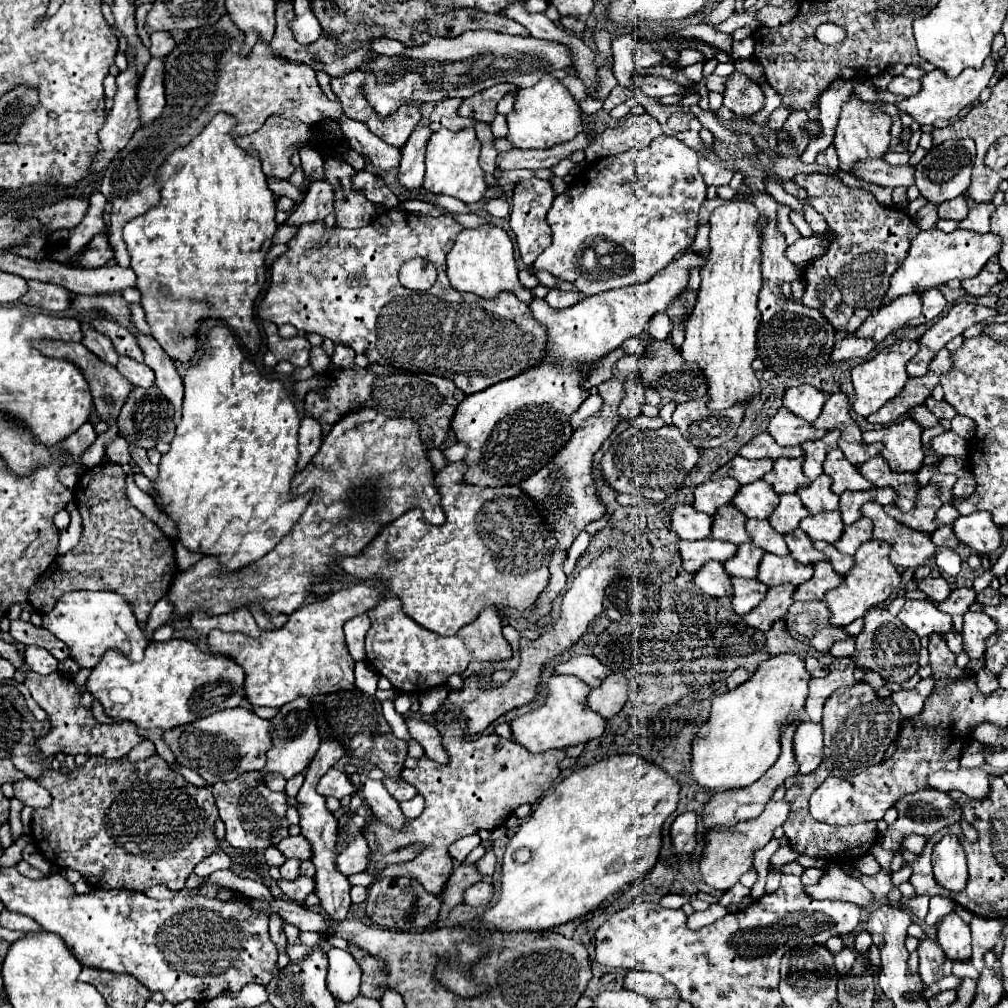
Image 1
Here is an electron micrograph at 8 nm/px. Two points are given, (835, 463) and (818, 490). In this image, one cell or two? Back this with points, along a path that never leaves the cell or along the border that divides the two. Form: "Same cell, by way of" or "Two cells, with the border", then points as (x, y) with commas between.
Two cells, with the border (824, 472), (827, 475), (829, 475), (829, 477), (833, 480), (833, 484), (831, 485), (833, 493), (836, 493), (838, 496), (840, 496)

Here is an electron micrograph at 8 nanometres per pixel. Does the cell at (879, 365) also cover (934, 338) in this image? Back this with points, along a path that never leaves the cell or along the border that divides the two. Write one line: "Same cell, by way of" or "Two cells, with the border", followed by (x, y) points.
Two cells, with the border (910, 378), (908, 376), (906, 366), (907, 363), (911, 361), (913, 357), (915, 357), (917, 351), (919, 350), (918, 341)

